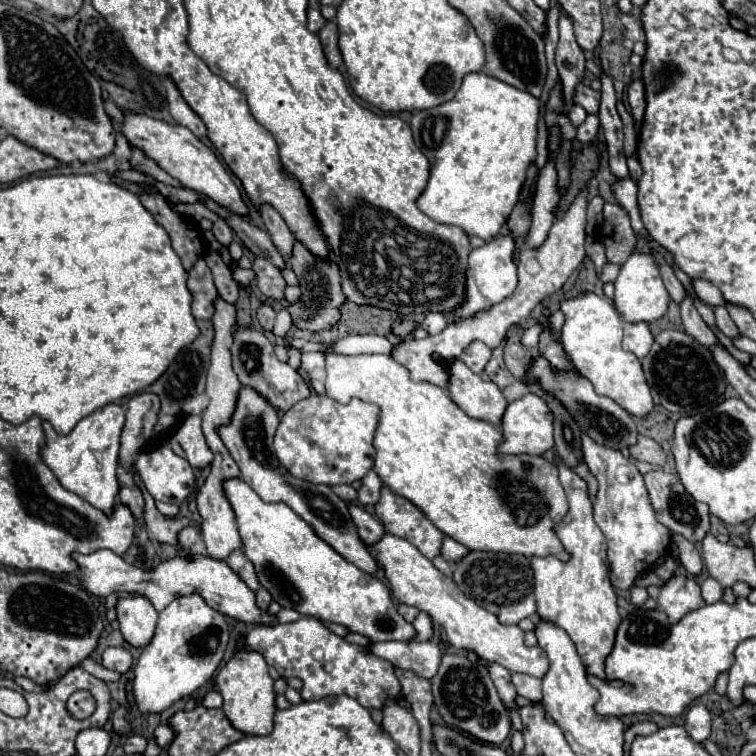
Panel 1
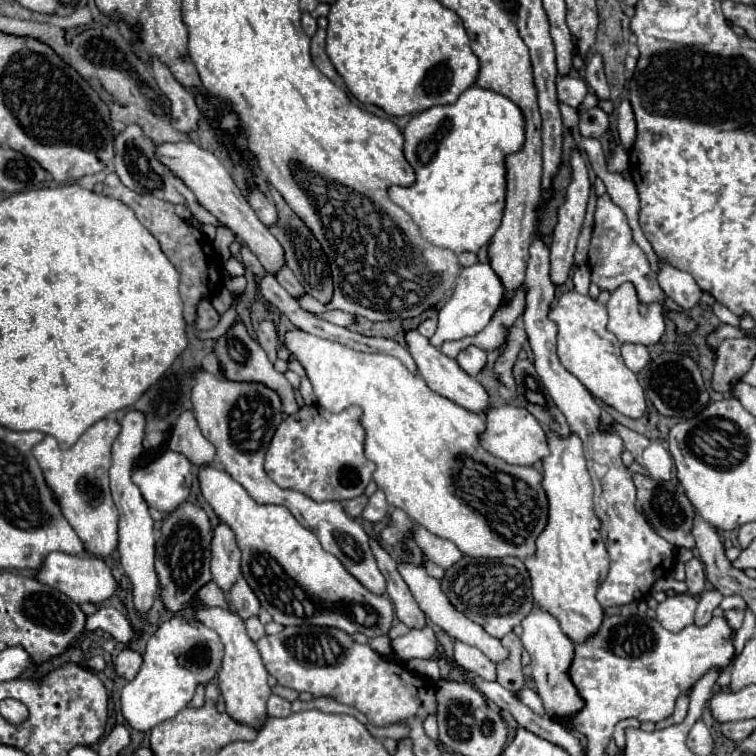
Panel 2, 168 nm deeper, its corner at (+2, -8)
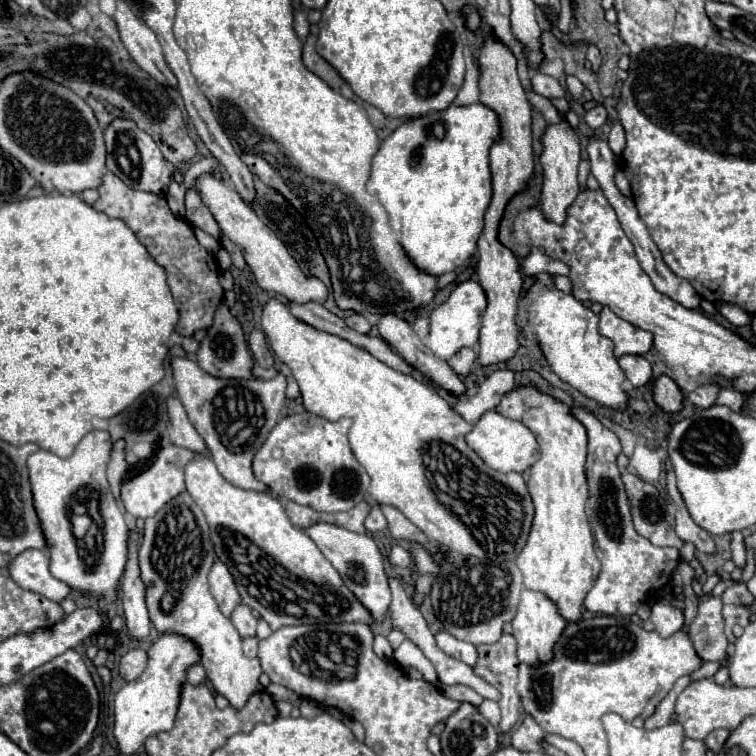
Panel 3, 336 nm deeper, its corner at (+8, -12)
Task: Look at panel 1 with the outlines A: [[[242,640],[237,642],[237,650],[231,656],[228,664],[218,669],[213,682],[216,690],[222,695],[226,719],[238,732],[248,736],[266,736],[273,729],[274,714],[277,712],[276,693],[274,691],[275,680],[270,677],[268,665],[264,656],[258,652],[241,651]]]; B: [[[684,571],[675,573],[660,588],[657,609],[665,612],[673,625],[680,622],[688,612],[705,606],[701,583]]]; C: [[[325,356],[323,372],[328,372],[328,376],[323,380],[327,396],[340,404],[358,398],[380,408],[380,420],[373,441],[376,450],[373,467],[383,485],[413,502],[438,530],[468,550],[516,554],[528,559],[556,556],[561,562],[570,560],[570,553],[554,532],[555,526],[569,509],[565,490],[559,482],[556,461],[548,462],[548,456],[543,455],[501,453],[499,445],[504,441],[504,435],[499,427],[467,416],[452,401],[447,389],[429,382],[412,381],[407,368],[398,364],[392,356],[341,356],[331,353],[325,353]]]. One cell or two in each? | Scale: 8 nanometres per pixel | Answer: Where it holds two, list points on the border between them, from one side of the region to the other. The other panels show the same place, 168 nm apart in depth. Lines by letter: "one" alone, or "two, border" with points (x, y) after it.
A: one
B: one
C: one

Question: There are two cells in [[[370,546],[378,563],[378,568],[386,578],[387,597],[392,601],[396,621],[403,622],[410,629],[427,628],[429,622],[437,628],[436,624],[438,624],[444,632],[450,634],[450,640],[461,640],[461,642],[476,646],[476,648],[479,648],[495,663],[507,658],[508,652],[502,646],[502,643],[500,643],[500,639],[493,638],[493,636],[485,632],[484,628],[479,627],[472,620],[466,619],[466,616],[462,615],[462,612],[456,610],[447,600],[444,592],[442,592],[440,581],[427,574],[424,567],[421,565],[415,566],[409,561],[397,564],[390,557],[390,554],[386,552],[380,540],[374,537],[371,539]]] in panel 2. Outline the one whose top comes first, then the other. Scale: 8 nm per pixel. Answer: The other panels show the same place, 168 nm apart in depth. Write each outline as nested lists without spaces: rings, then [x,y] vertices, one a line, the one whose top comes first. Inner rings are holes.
[[[372,537],[370,546],[378,563],[378,568],[386,578],[387,597],[392,601],[396,621],[403,622],[410,629],[427,628],[428,619],[418,606],[408,584],[402,579],[398,570],[399,564],[386,552],[380,540]]]
[[[404,561],[399,564],[398,570],[404,582],[408,584],[408,588],[410,588],[410,592],[412,592],[414,599],[418,602],[418,606],[420,606],[432,626],[437,628],[436,624],[438,624],[444,632],[450,634],[450,640],[461,640],[461,642],[476,646],[476,648],[479,648],[495,663],[501,662],[501,660],[507,658],[508,652],[506,648],[502,646],[502,643],[500,643],[500,639],[493,638],[493,636],[485,632],[484,628],[479,627],[479,625],[472,622],[472,620],[466,619],[466,616],[462,615],[462,612],[456,610],[447,600],[447,596],[444,595],[444,592],[442,592],[440,581],[427,574],[424,567],[421,565],[415,566],[409,561]]]

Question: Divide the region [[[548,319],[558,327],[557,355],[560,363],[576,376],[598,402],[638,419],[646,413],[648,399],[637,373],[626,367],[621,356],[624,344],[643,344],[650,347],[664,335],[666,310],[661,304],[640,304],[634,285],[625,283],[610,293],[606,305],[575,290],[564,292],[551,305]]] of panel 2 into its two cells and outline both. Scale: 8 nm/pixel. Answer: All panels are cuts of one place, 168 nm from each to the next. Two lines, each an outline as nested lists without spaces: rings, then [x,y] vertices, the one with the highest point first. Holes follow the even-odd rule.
[[[625,283],[610,293],[610,299],[605,305],[608,311],[607,329],[616,335],[621,344],[643,344],[650,347],[658,343],[664,335],[666,310],[661,304],[640,304],[634,285]]]
[[[573,289],[555,300],[547,315],[558,327],[557,355],[562,366],[576,376],[598,402],[605,403],[628,418],[642,417],[646,413],[648,399],[638,374],[626,367],[622,359],[623,344],[607,329],[609,317],[605,305]]]

